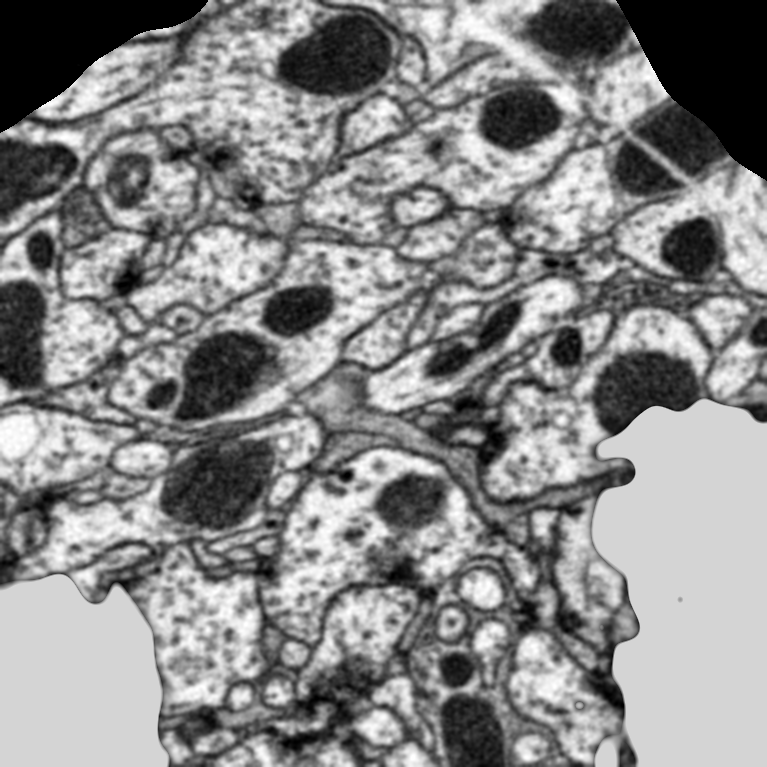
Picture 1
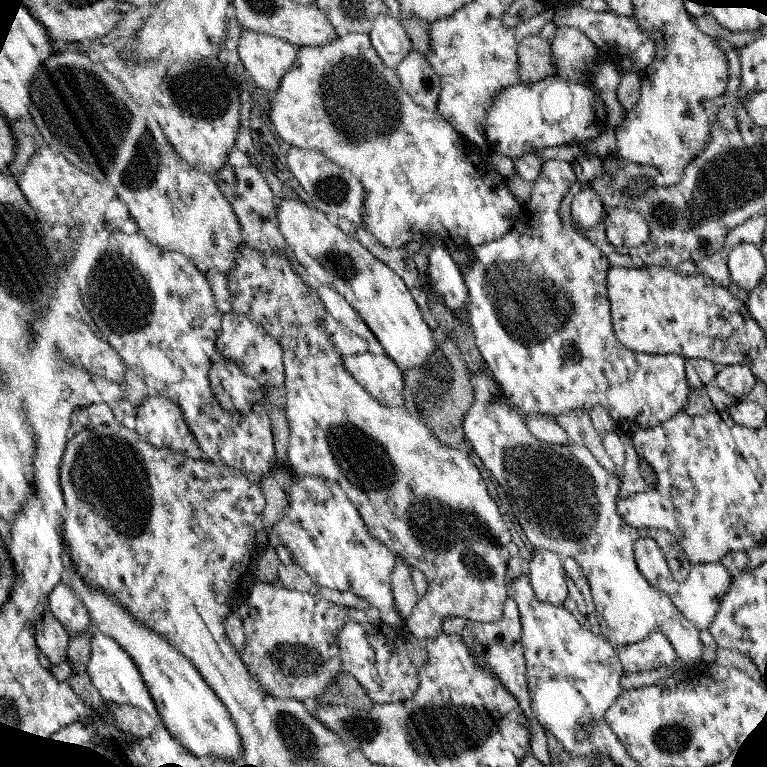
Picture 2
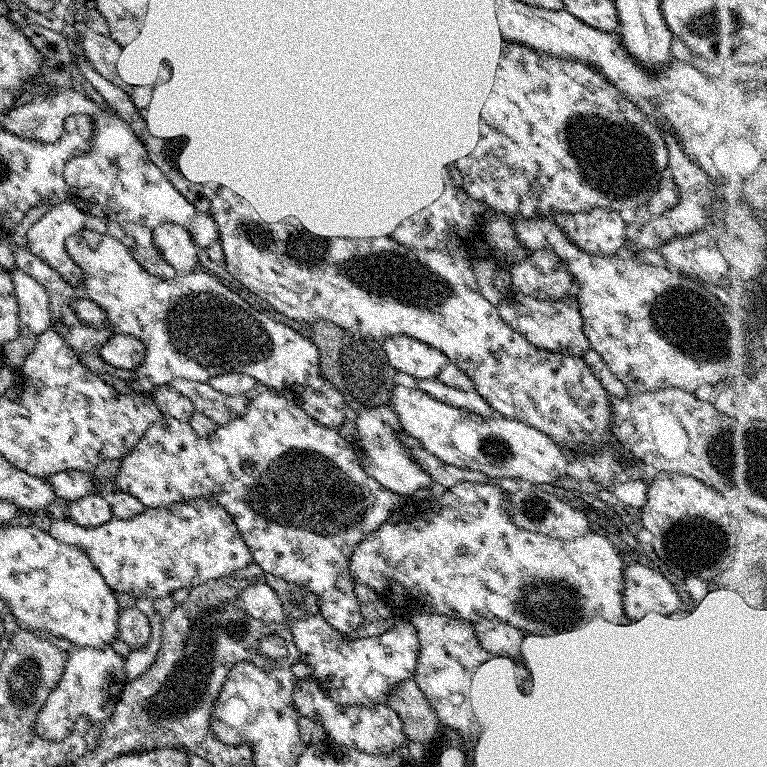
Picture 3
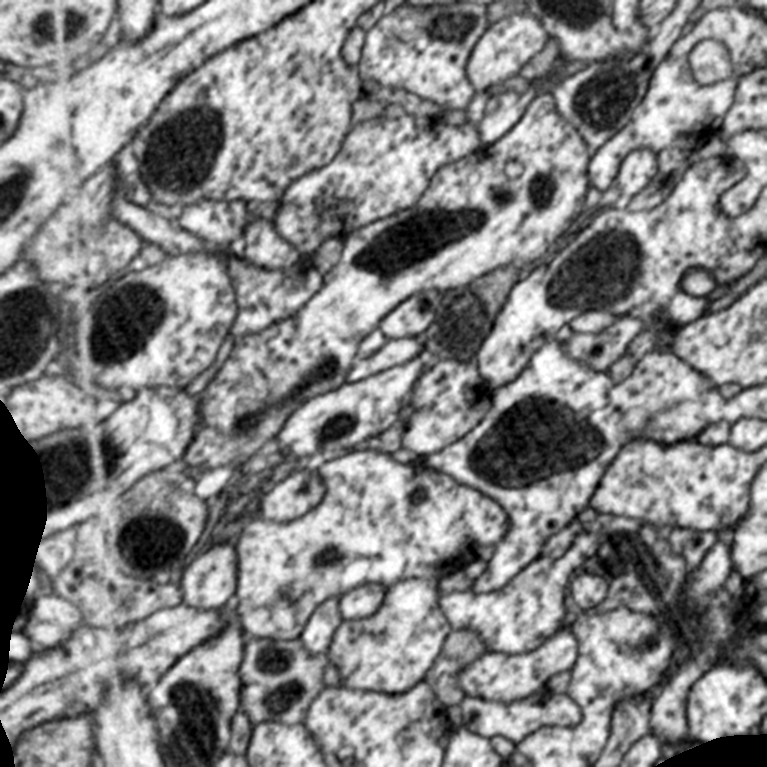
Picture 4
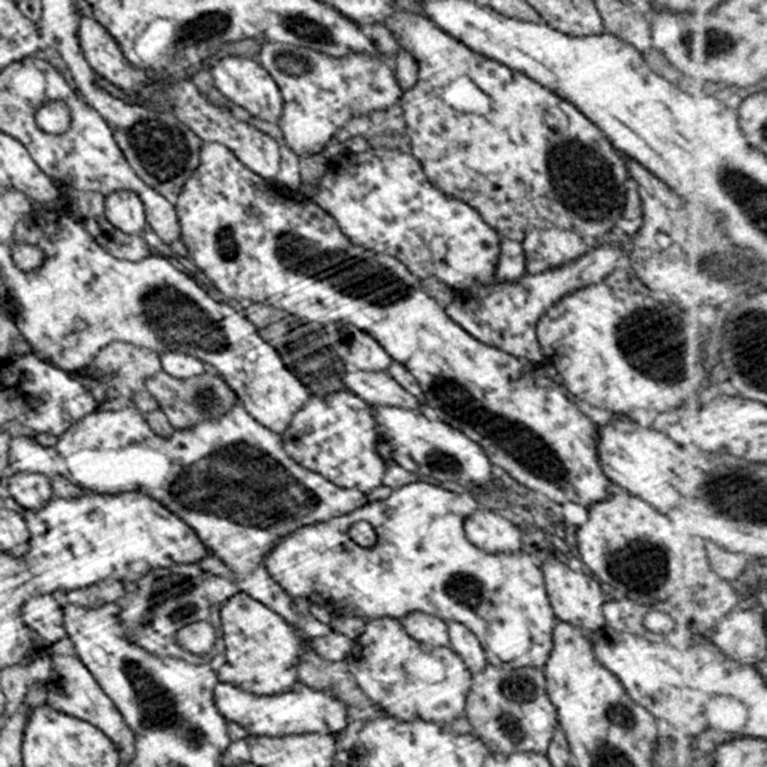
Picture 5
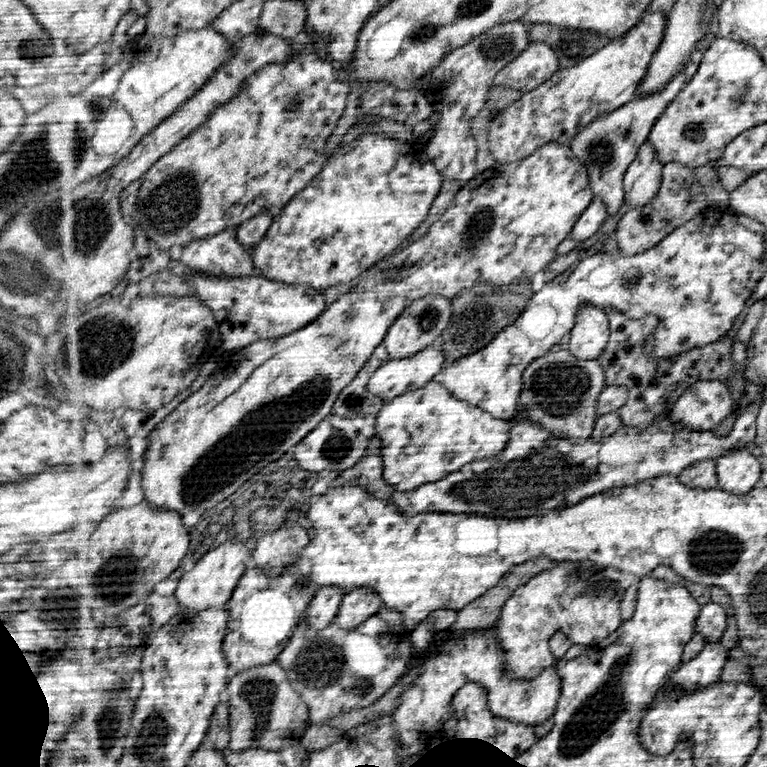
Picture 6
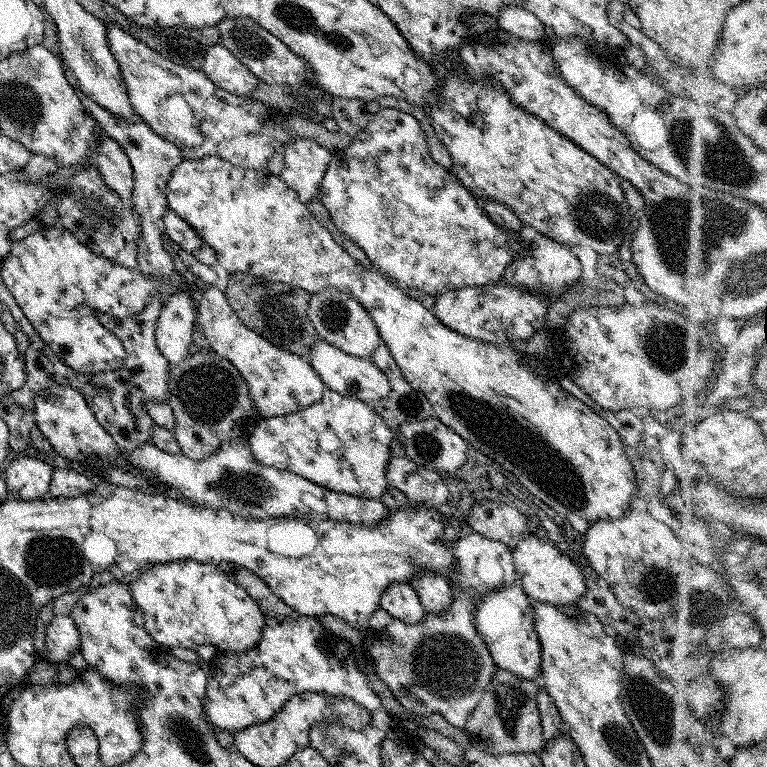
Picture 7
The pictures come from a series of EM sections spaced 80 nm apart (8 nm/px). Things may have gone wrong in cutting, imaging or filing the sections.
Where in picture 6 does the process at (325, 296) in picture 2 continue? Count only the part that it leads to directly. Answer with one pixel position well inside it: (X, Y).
(395, 378)

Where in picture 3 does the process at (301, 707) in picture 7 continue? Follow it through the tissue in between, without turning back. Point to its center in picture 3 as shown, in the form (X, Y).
(328, 764)

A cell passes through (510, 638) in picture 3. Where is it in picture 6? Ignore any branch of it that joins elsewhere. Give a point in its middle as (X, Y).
(360, 605)

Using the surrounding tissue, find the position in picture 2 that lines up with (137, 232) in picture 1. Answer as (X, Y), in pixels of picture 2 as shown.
(332, 637)

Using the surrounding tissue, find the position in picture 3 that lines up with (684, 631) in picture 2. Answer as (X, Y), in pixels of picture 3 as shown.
(28, 263)

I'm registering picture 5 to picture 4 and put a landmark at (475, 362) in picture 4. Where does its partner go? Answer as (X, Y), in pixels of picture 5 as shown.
(303, 401)

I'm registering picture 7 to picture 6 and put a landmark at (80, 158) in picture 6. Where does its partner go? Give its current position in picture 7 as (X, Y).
(682, 158)

